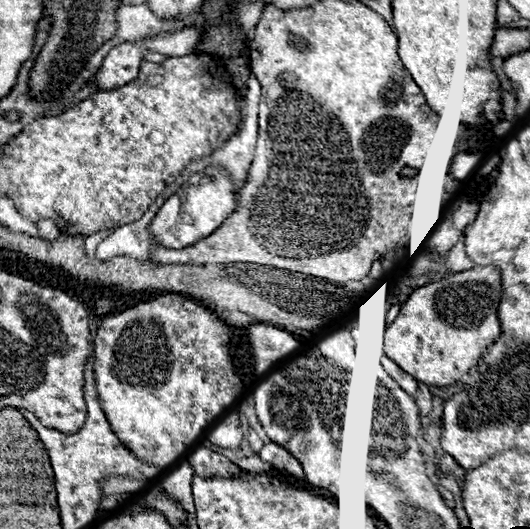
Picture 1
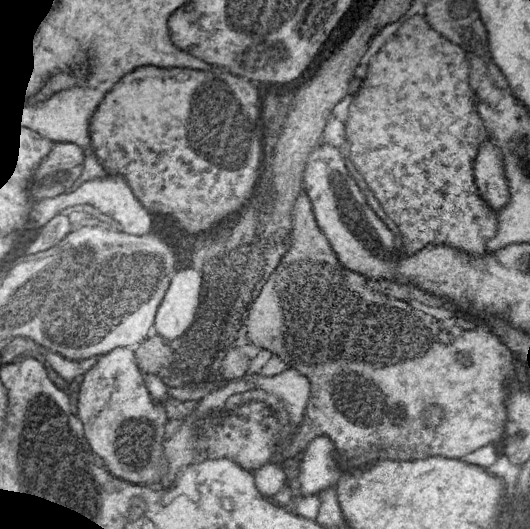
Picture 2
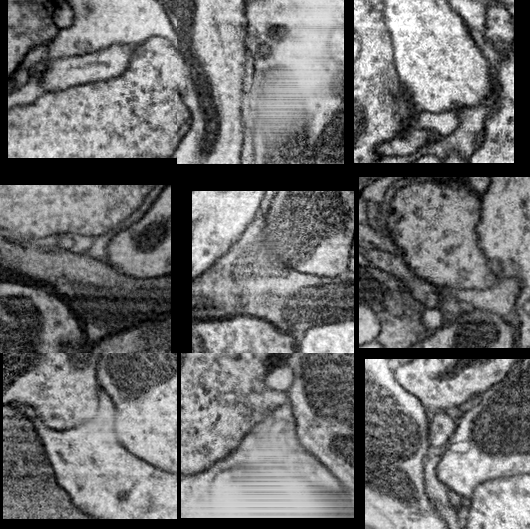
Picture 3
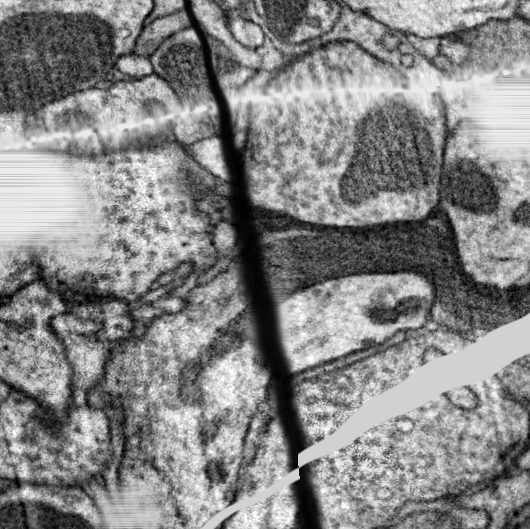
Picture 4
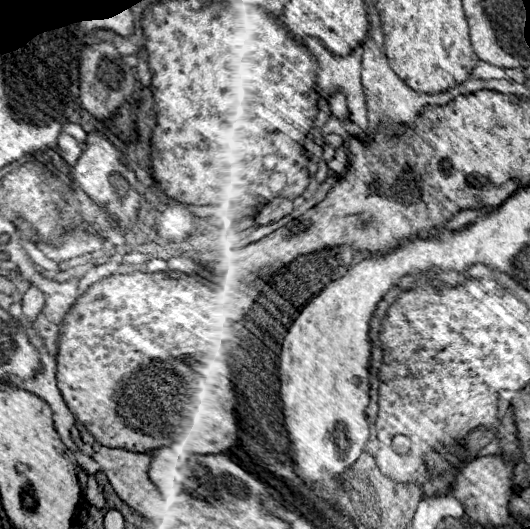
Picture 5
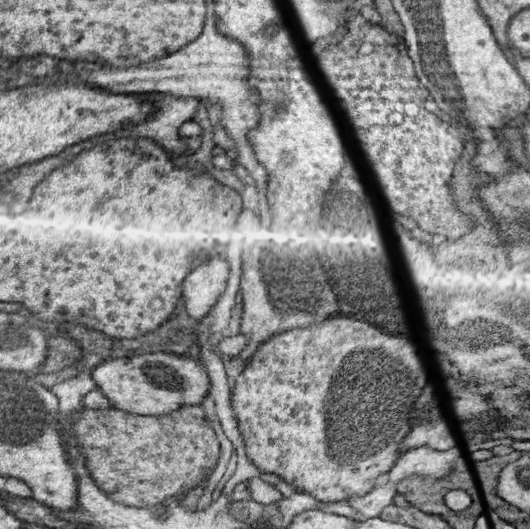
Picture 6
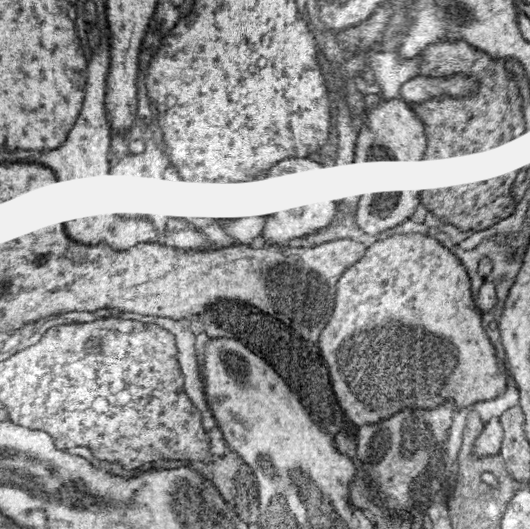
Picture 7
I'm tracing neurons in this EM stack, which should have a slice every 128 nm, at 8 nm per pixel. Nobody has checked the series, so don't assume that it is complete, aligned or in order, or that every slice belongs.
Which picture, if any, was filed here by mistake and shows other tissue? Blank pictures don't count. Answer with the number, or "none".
none

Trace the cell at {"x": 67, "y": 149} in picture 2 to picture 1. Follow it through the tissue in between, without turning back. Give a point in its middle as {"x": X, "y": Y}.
{"x": 205, "y": 463}

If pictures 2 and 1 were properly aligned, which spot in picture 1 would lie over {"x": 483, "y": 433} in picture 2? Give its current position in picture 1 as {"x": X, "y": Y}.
{"x": 363, "y": 9}

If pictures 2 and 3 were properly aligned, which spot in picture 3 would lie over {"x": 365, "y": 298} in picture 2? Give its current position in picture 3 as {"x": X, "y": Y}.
{"x": 256, "y": 146}

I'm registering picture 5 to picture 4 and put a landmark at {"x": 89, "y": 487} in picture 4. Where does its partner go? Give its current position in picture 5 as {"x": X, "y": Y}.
{"x": 467, "y": 56}

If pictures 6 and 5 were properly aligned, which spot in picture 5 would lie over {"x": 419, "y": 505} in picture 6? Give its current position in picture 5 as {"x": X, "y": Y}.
{"x": 98, "y": 486}

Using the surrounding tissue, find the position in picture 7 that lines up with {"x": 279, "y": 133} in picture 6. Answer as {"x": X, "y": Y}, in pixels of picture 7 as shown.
{"x": 149, "y": 252}

